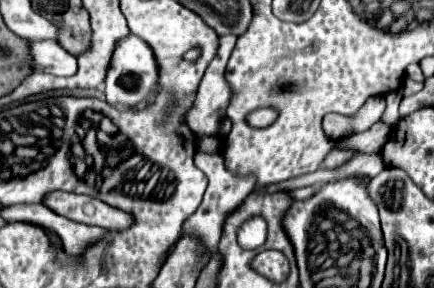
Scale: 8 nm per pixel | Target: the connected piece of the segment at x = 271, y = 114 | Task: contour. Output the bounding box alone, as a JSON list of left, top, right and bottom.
[248,109,278,127]

